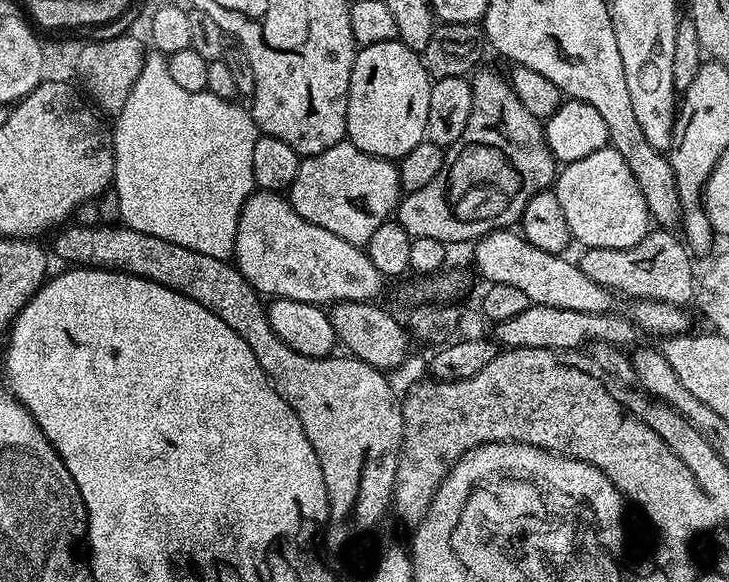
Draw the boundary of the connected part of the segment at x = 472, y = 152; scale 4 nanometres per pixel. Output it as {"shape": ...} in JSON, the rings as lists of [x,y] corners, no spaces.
{"shape":[[[481,67],[471,77],[472,109],[470,122],[462,130],[458,142],[454,142],[444,153],[442,170],[422,190],[407,193],[396,205],[394,219],[410,235],[418,238],[438,238],[438,242],[455,246],[481,240],[492,232],[511,229],[526,210],[526,202],[534,194],[549,191],[558,175],[558,161],[548,149],[544,137],[544,124],[514,94],[511,83],[496,72]]]}

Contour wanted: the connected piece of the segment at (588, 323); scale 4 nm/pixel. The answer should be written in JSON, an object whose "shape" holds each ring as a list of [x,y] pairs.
{"shape":[[[530,304],[526,310],[523,310],[522,314],[517,314],[514,318],[509,318],[506,321],[502,321],[495,325],[494,339],[501,349],[507,350],[509,348],[549,348],[550,350],[562,350],[563,352],[569,350],[580,350],[580,348],[585,344],[585,346],[591,345],[593,342],[598,344],[615,344],[617,346],[632,346],[637,343],[636,335],[638,335],[638,329],[635,324],[632,323],[631,319],[627,315],[619,316],[619,311],[613,310],[610,312],[603,312],[602,314],[582,314],[578,310],[558,310],[558,306],[542,306],[541,304]]]}

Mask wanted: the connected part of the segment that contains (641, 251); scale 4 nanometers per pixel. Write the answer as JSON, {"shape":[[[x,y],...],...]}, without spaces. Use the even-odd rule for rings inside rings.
{"shape":[[[650,230],[644,235],[642,242],[629,248],[584,248],[581,253],[581,256],[578,257],[578,263],[582,274],[586,274],[586,278],[598,282],[598,286],[608,289],[613,294],[621,292],[624,296],[632,296],[633,301],[657,300],[658,302],[684,306],[687,305],[687,300],[689,303],[693,299],[698,287],[697,273],[692,273],[691,258],[693,259],[693,257],[683,239],[672,230]]]}

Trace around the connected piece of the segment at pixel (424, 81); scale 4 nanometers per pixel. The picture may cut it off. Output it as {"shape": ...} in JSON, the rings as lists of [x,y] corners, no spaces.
{"shape":[[[400,40],[374,42],[374,46],[360,48],[350,74],[347,139],[366,154],[399,161],[426,138],[426,113],[430,110],[432,86],[421,53],[410,50]]]}

